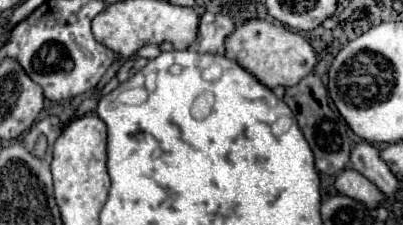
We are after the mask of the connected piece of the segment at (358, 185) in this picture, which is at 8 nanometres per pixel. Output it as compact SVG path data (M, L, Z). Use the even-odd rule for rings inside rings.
M345 169L341 171L341 175L337 175L335 179L335 187L339 193L349 195L353 199L357 199L359 203L365 203L367 207L377 207L385 195L381 195L377 191L377 187L373 187L361 173L357 173L355 169Z

